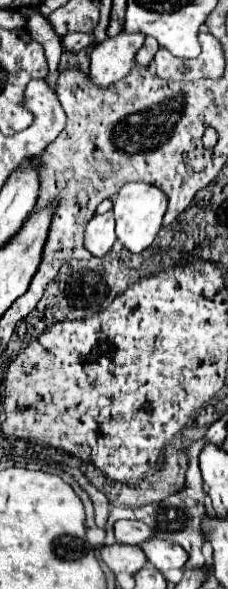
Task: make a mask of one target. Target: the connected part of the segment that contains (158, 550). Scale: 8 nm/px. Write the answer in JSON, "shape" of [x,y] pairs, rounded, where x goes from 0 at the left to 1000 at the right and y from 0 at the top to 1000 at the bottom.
{"shape":[[[658,912],[640,915],[640,922],[614,925],[623,935],[640,939],[649,952],[702,969],[737,969],[737,966],[798,966],[816,949],[825,949],[825,939],[772,925],[772,922],[746,922],[746,919],[711,919],[693,912]]]}

